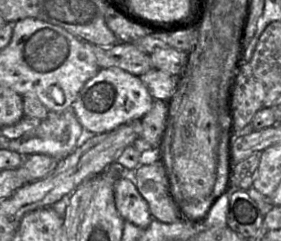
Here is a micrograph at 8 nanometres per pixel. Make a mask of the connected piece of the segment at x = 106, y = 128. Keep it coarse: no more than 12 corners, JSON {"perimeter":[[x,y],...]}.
{"perimeter":[[100,68],[72,108],[87,135],[138,121],[154,98],[139,76]]}

